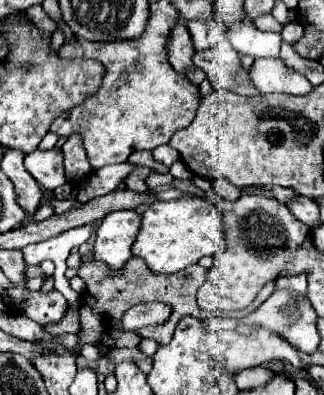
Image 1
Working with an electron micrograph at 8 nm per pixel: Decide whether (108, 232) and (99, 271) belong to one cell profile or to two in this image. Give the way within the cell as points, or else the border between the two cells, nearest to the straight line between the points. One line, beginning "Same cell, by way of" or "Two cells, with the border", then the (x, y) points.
Two cells, with the border (92, 252), (98, 260), (101, 260), (103, 263), (105, 263), (105, 265), (107, 265), (107, 267), (110, 267), (113, 273), (116, 273)

